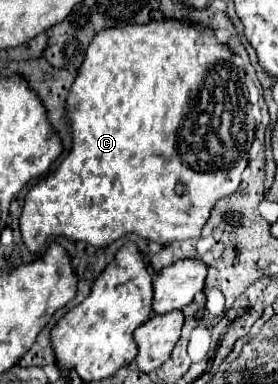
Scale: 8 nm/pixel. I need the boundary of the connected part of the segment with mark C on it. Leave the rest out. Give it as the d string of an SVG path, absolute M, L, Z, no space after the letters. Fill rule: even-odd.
M159 19L159 21L149 21L147 25L107 27L101 33L97 33L97 37L93 37L85 53L85 61L69 91L67 117L73 127L73 149L55 171L29 189L19 219L23 241L33 253L39 251L45 239L51 235L65 235L75 241L91 243L95 247L107 247L111 241L127 233L137 233L147 241L161 241L163 245L169 245L171 241L199 237L205 221L209 219L209 211L213 209L213 205L221 197L235 193L237 187L241 185L241 175L247 167L247 155L255 139L255 119L249 103L249 89L245 85L245 71L235 69L233 51L227 45L219 43L211 29L193 27L191 23L179 19Z

